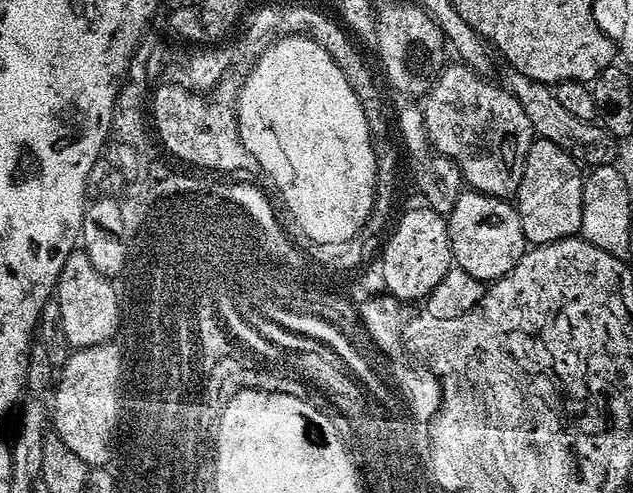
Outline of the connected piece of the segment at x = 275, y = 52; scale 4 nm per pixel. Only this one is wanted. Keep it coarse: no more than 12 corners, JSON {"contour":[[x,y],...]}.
{"contour":[[295,34],[236,100],[292,222],[355,239],[373,129],[338,64]]}

